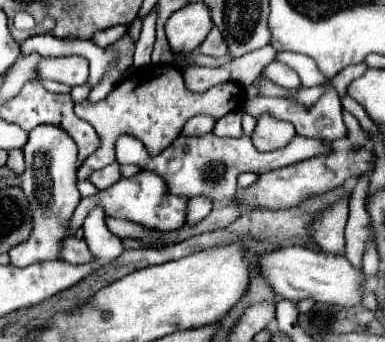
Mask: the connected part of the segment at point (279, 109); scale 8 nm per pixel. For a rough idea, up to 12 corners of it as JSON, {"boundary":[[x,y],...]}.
{"boundary":[[330,82],[312,107],[290,99],[246,101],[254,117],[272,113],[314,139],[346,137],[341,100]]}

